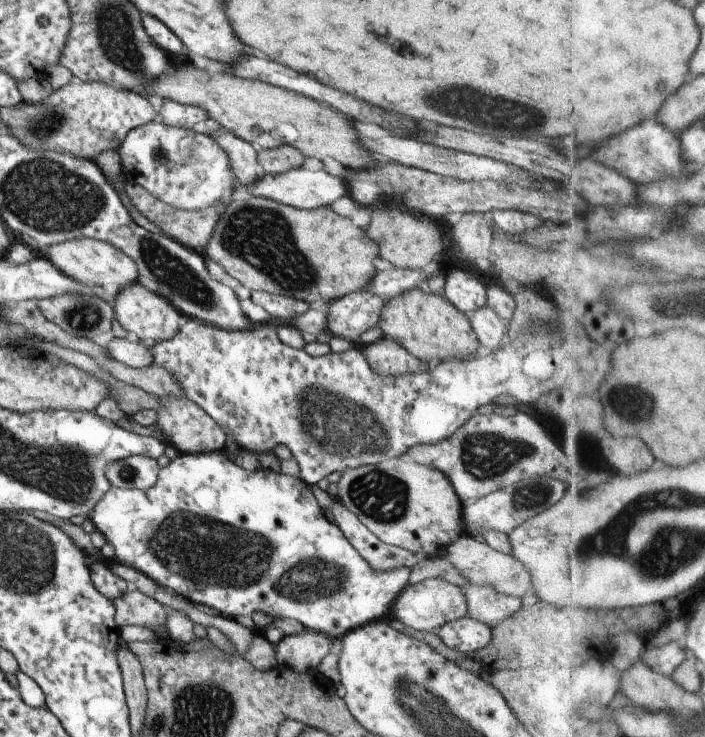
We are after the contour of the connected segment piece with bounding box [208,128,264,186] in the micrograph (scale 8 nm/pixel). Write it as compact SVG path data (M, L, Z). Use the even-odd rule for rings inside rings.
M219 128L215 132L218 132L217 136L209 134L208 137L213 142L217 142L219 148L227 154L227 160L229 160L229 166L231 166L231 172L233 172L236 181L241 186L257 182L264 172L261 166L257 164L256 149L223 128Z

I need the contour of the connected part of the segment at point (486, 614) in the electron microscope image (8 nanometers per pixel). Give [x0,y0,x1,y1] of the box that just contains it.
[460,581,520,627]

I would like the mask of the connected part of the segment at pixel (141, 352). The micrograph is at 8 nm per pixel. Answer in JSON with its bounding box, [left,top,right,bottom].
[104,333,153,369]

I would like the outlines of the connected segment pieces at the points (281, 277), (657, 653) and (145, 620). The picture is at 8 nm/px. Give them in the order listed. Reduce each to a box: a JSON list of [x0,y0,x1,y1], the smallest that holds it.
[[203,195,378,304],[642,641,687,676],[112,589,167,630]]

